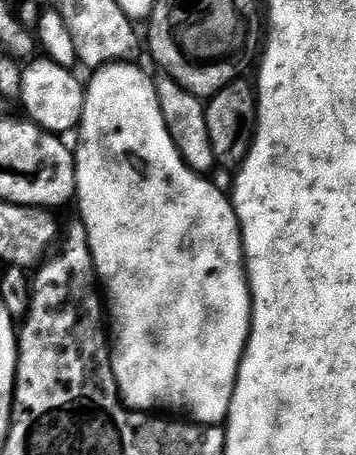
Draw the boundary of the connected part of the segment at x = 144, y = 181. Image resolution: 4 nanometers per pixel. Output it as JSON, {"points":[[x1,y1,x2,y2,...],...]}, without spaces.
{"points":[[120,62,117,64,107,64,104,68,94,69,90,73,91,81,88,79,85,84,83,93,83,116,79,120,77,129,77,137,79,136,79,145,74,145,73,151,75,154,75,173,77,174,77,182,75,183,75,200,79,204,78,219,82,220,87,237,89,238,89,250,93,254,93,262,95,263,95,273,99,276,102,295,105,297,105,312,109,317,109,347,111,349,111,369,115,375,115,381,119,387,119,396,123,399,123,403,128,409,133,412,150,412,163,410,159,408,168,408,171,414,182,414,184,417,190,418,194,423,204,426,219,426,224,423,229,414,229,406,231,399,235,393,235,383,237,382,237,374,239,367,243,361,243,352,247,348,247,339,251,337,251,288,247,284,247,266,243,259,243,235,239,229,239,219,235,213,235,206,231,202,230,195,226,191,222,192,215,184,210,184,207,181,206,175,195,172,181,158,181,154,177,150,177,146,173,146,173,138,169,138,169,130,165,126,165,118,161,118,161,102,157,102,157,90,155,89,154,79,149,75,146,76,141,69,135,65,135,62]]}

